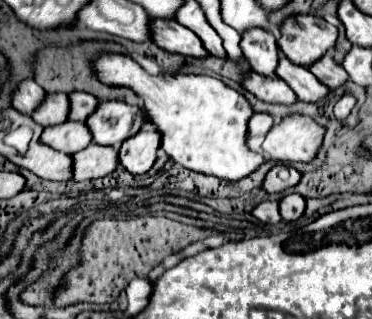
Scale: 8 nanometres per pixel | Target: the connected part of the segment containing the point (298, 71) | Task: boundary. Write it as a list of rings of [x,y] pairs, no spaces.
[[[286,56],[280,58],[276,74],[284,82],[288,82],[290,88],[294,88],[296,96],[302,102],[320,102],[320,100],[324,100],[330,94],[330,88],[326,88],[326,84],[316,80],[316,76],[308,68],[292,64]]]

